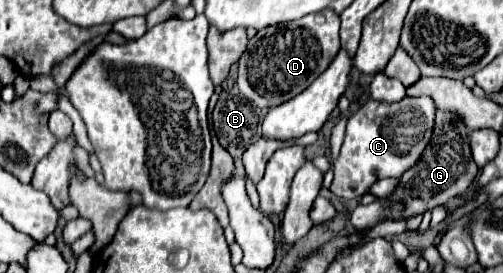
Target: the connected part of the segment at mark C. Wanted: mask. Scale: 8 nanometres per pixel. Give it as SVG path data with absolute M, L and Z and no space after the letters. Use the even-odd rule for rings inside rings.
M406 96L402 102L394 102L388 106L388 112L380 110L380 102L368 100L356 114L348 118L344 146L340 150L338 160L332 164L334 182L330 190L340 198L360 198L376 180L388 176L400 176L404 170L410 170L424 146L428 146L432 138L432 124L436 116L436 104L426 96ZM404 116L402 120L396 120Z

